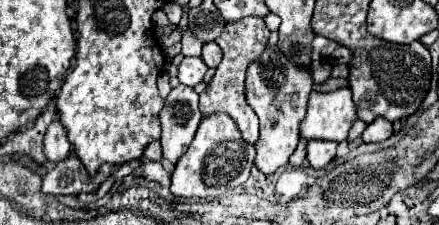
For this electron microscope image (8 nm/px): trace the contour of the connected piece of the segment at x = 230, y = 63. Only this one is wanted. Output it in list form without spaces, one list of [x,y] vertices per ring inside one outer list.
[[[248,16],[248,18],[236,20],[236,22],[228,22],[224,26],[222,34],[216,38],[216,44],[222,48],[222,62],[218,64],[216,74],[210,80],[210,84],[206,86],[206,90],[200,94],[200,112],[204,116],[216,114],[216,112],[226,112],[238,124],[242,138],[248,144],[256,144],[258,116],[254,114],[254,110],[244,100],[244,72],[246,72],[246,66],[252,60],[256,60],[260,56],[260,52],[264,52],[264,48],[268,44],[268,36],[270,36],[270,30],[266,28],[264,18]]]

